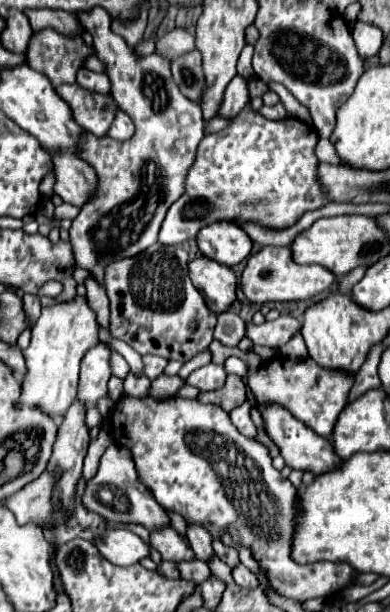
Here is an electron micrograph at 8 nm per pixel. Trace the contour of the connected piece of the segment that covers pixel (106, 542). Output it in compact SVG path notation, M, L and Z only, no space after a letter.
M125 529L105 531L105 537L97 541L97 549L107 561L121 567L139 563L151 553L151 545L147 541L143 541L133 531L125 531Z

